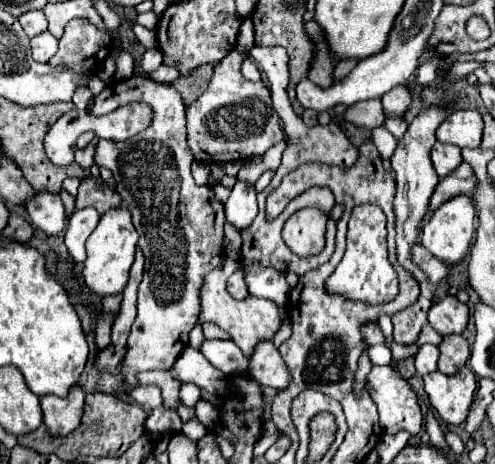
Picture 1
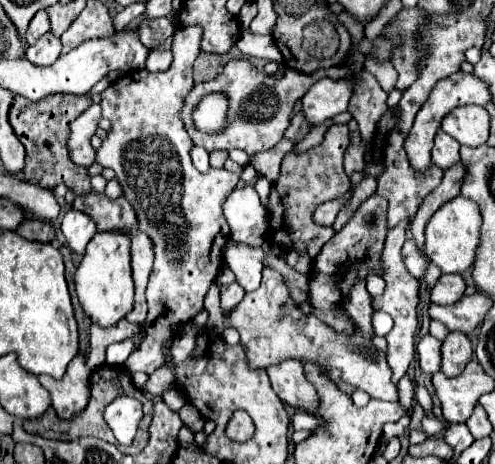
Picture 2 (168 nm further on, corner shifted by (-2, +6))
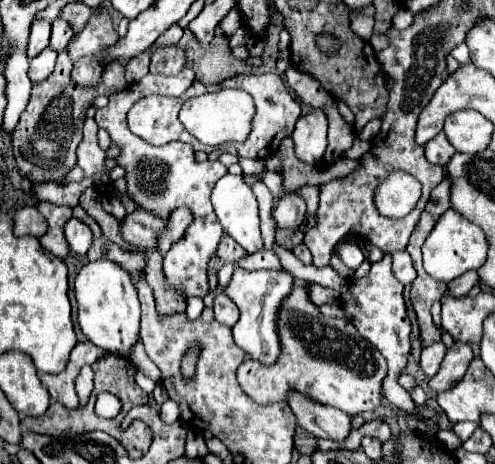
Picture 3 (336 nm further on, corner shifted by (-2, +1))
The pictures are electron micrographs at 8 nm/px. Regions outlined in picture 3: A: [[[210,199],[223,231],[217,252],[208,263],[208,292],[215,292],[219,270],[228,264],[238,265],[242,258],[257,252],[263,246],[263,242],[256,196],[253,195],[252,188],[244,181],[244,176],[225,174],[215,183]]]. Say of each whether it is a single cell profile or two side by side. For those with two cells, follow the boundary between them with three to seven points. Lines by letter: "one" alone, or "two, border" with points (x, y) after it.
A: two, border (223, 233), (225, 232), (230, 235), (248, 254)

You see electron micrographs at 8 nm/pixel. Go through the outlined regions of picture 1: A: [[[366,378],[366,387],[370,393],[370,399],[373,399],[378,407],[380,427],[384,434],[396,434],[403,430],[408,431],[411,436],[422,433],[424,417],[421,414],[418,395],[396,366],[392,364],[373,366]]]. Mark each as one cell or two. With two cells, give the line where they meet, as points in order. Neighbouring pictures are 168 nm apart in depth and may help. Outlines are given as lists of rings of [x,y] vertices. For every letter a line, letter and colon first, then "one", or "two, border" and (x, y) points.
A: one

